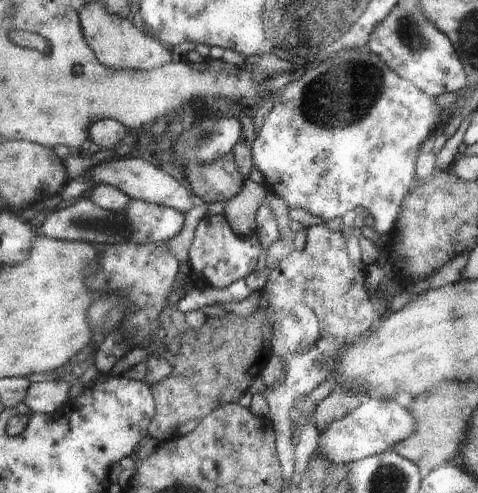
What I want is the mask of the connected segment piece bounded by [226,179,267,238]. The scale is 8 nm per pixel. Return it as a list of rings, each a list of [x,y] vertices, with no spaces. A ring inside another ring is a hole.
[[[249,179],[244,182],[240,195],[230,200],[226,214],[228,214],[228,222],[235,233],[239,233],[244,238],[254,234],[257,230],[255,215],[266,197],[266,192],[264,184],[259,185]]]

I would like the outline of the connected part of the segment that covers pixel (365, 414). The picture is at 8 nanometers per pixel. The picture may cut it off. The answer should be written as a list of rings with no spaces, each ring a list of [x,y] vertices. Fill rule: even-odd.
[[[365,398],[361,404],[349,414],[334,420],[322,434],[319,435],[319,449],[326,460],[334,464],[346,464],[363,460],[389,450],[393,450],[415,432],[416,421],[411,412],[402,407],[394,398],[376,400]]]

